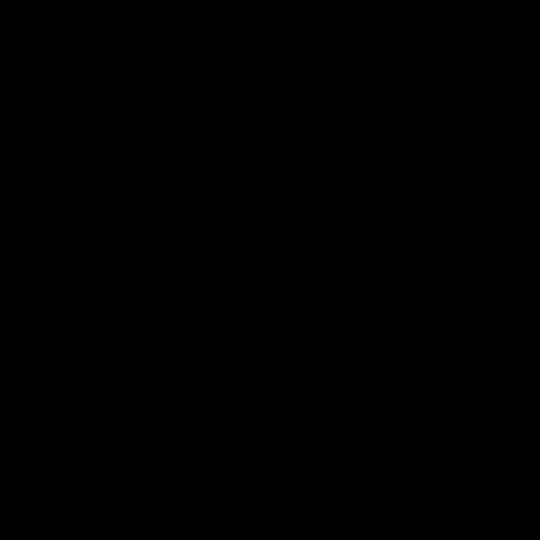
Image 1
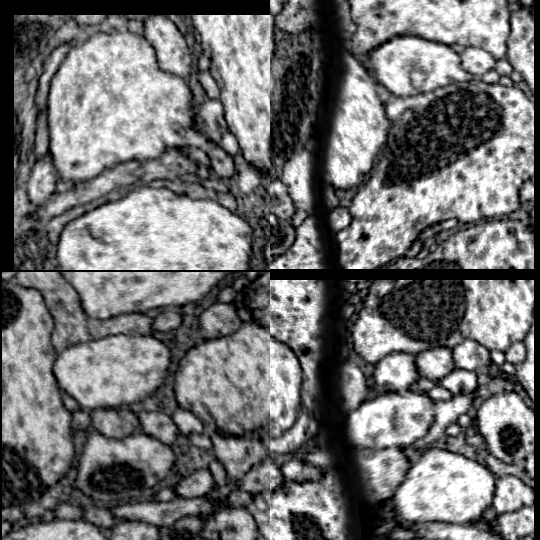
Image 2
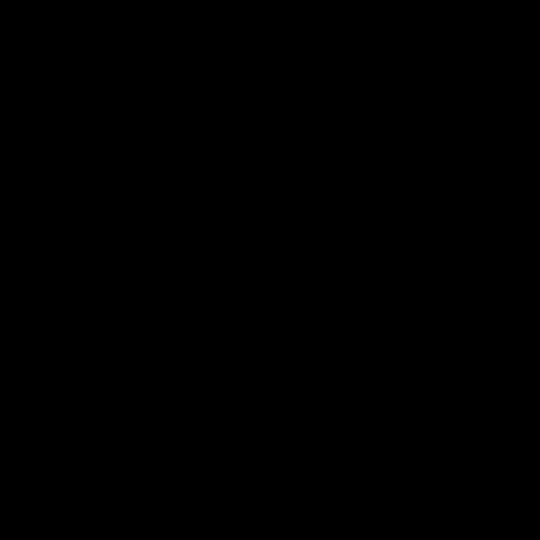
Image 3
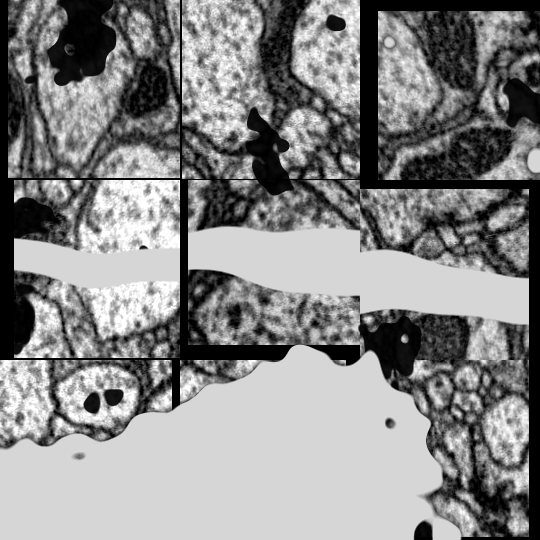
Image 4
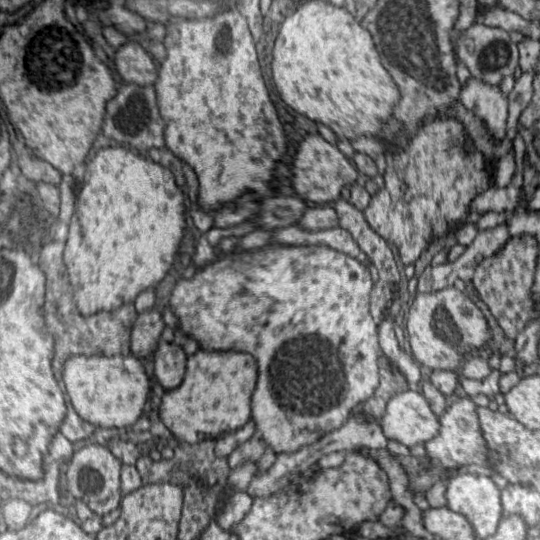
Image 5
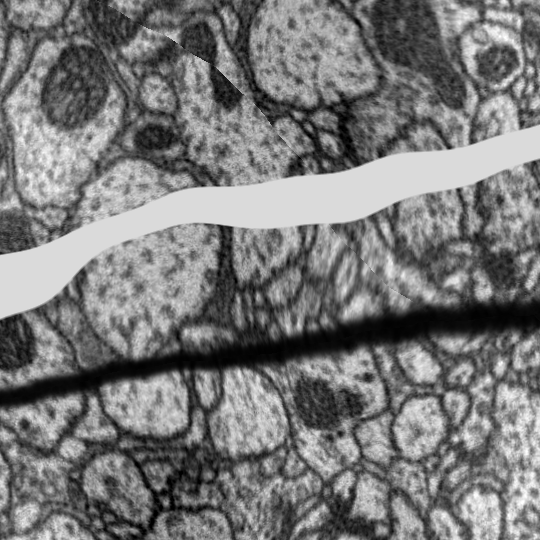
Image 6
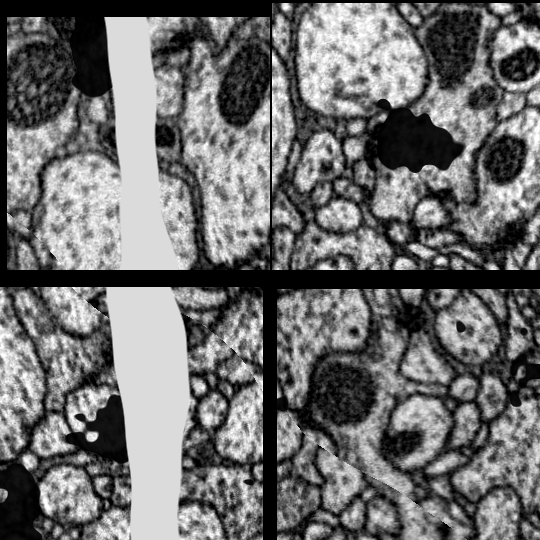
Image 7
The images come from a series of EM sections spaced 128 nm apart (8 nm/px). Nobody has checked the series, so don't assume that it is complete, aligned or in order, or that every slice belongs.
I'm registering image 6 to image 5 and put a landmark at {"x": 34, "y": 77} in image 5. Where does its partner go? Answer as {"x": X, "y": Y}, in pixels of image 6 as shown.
{"x": 59, "y": 102}

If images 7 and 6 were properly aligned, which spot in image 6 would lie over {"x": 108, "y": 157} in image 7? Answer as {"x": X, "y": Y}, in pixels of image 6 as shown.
{"x": 148, "y": 157}

